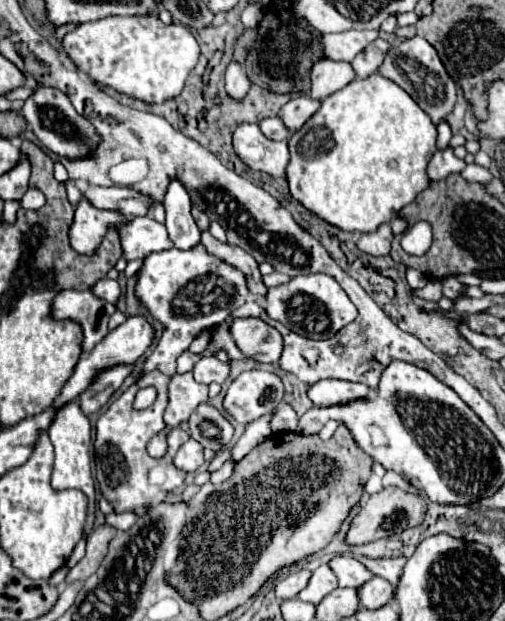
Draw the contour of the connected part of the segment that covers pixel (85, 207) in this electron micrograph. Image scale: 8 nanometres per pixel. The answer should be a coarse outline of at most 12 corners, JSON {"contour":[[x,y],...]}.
{"contour":[[82,198],[68,230],[70,246],[84,256],[98,252],[110,228],[130,224],[116,210]]}

